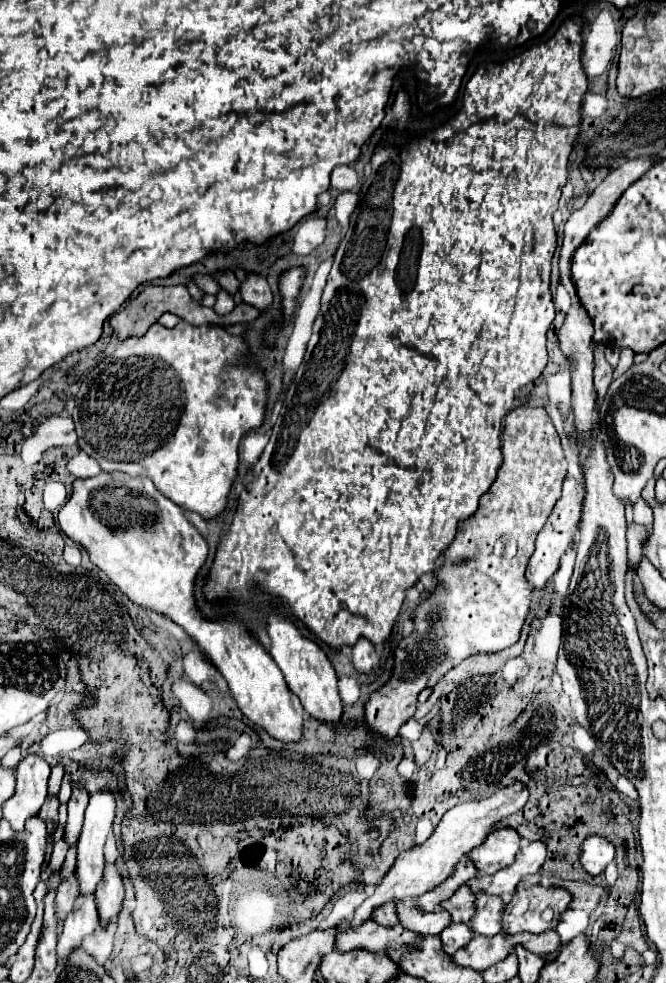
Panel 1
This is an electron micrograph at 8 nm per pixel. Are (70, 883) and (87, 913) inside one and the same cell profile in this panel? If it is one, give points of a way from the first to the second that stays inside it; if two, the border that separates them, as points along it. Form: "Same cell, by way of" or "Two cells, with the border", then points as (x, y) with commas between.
Two cells, with the border (64, 916), (67, 916), (72, 911), (74, 902), (81, 893)

